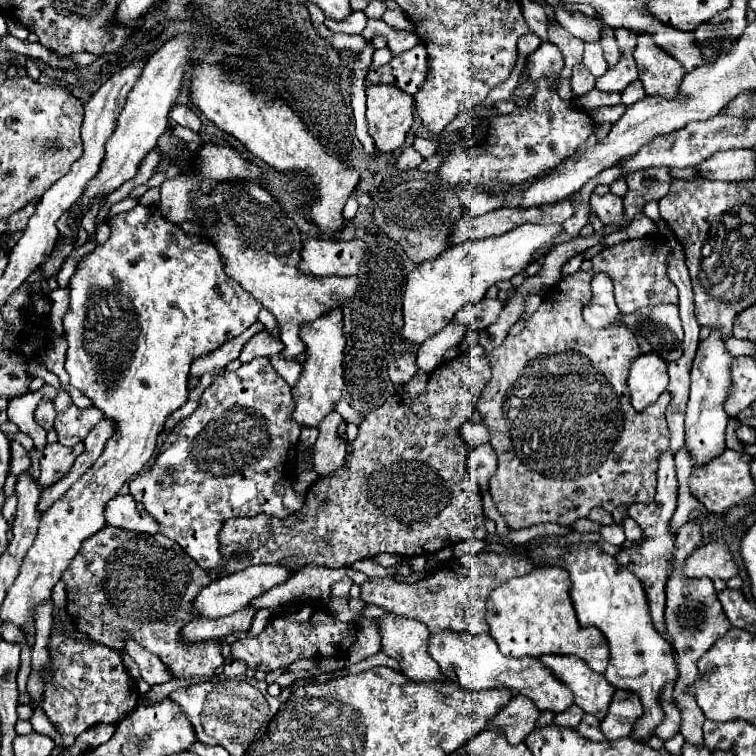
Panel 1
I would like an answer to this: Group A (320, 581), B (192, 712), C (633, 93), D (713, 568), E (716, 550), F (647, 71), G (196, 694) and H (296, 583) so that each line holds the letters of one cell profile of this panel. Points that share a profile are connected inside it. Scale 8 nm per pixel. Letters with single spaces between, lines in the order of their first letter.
A H
B G
C
D E
F

